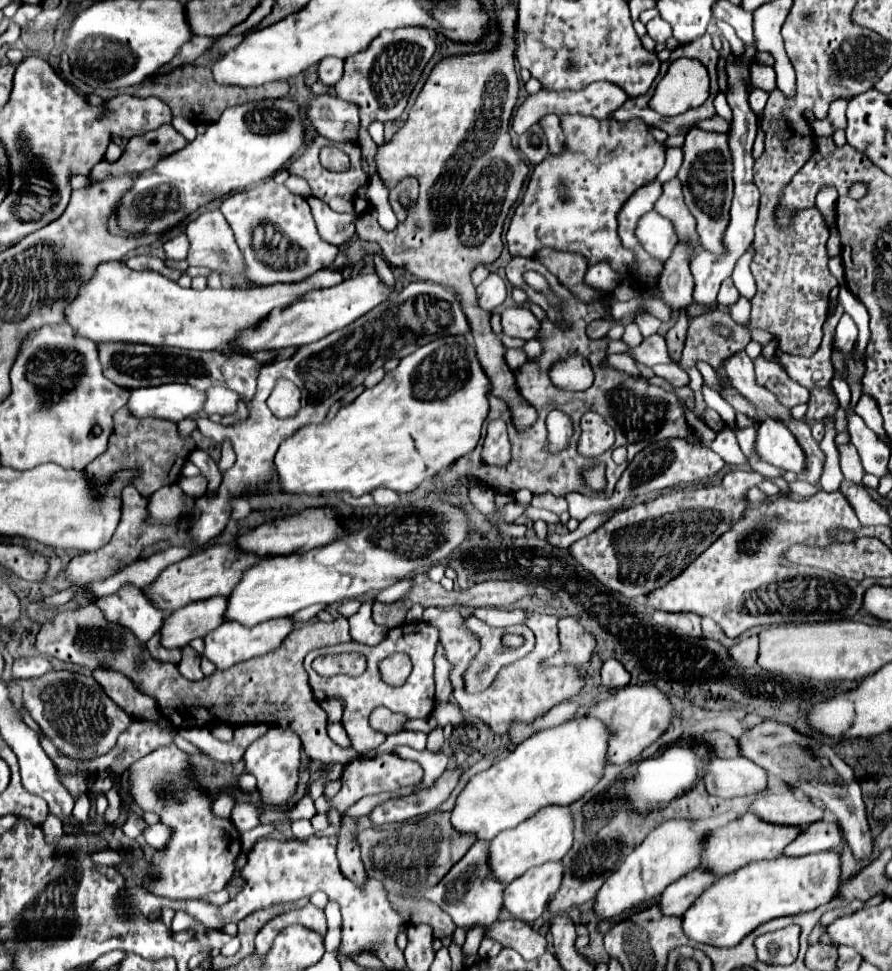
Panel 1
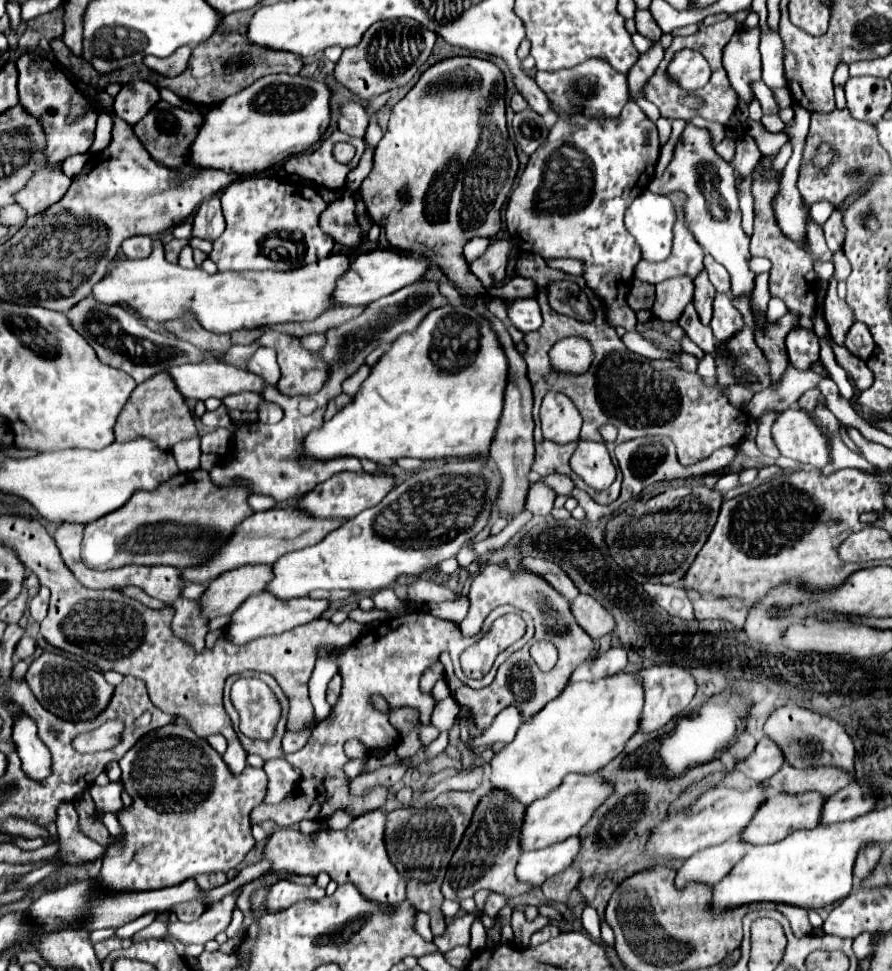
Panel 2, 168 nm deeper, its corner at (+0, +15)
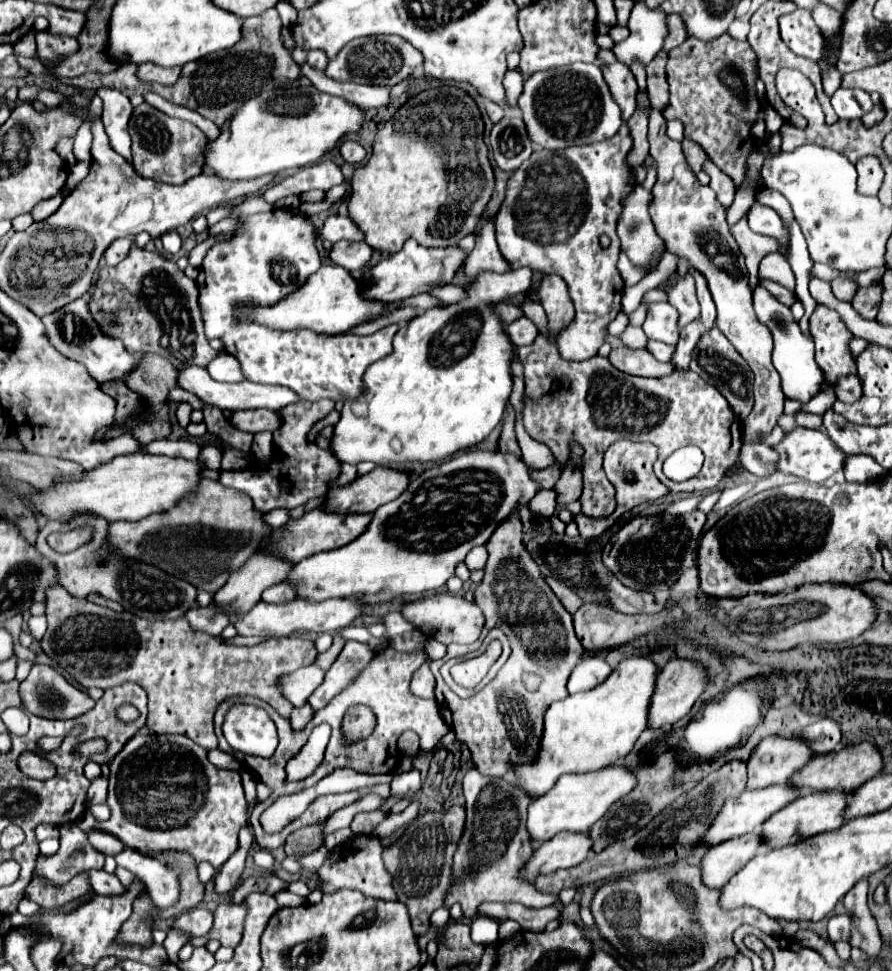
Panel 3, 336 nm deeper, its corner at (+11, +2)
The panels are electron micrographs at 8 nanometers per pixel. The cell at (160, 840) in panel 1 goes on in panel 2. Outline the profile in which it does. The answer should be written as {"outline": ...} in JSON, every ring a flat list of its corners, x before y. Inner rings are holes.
{"outline":[[119,780,109,782,105,786,91,786,91,790,89,790,89,794,95,800,97,810,105,810,105,812,119,812,123,808,121,792,123,792,123,786]]}

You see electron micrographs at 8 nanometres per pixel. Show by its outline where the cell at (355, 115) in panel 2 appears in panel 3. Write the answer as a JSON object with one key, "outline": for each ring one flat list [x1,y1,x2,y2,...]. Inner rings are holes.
{"outline":[[344,141,344,143,340,145,340,155,342,155,342,159,348,161,348,163,360,163,360,161,366,157,366,151,364,151,362,145,358,145,358,143,354,143,354,141]]}

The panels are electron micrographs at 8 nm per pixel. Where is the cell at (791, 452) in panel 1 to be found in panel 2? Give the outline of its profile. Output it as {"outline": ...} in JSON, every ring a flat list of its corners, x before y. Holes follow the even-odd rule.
{"outline":[[789,408,781,412,773,422,773,442,781,456,811,468,821,470,831,462,829,438,805,410]]}

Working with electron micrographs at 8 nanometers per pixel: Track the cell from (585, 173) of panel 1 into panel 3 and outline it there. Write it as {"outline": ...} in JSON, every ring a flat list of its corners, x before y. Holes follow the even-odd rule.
{"outline":[[622,123,616,137,608,141,600,141,596,145,572,145,560,151,540,151,532,153,520,169,512,173,506,187,506,199,500,205,500,211,494,219,496,225,496,241,504,259,512,265,512,269,530,267,538,273,556,273,560,275,570,291,572,303,576,307,574,321,558,335,560,355,568,361,584,361,598,353,600,345,608,335,608,323,616,319,622,311,620,299,624,289,624,279,616,267,620,239,616,237,616,221,620,217,620,201,632,193,636,187,634,171,628,169,628,153,632,151,632,135,628,133,628,125],[600,235,610,237,610,247,604,249,600,245]]}

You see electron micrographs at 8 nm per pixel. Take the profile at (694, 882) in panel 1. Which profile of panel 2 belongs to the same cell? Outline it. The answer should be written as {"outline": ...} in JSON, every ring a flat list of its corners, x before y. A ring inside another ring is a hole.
{"outline":[[731,838,719,846,705,848,691,856,677,872,675,886,683,888,687,882,703,882,703,884,717,884,731,872,731,868,745,856,747,848,741,838]]}

